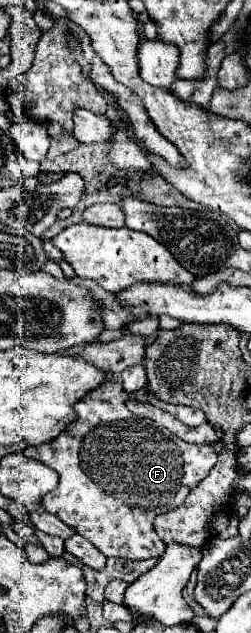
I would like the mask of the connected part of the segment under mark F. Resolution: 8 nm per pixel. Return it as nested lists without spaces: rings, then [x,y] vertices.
[[[120,378],[104,382],[102,388],[88,392],[82,400],[78,400],[78,404],[74,404],[76,420],[70,422],[60,436],[42,446],[30,446],[24,450],[24,454],[50,466],[60,476],[60,488],[48,492],[42,498],[42,506],[90,540],[104,556],[120,556],[130,560],[160,558],[166,544],[154,532],[154,518],[184,504],[190,490],[196,488],[214,468],[216,452],[212,446],[188,444],[166,428],[160,428],[146,418],[132,416],[124,406],[128,398],[130,394],[126,394],[122,388]]]

